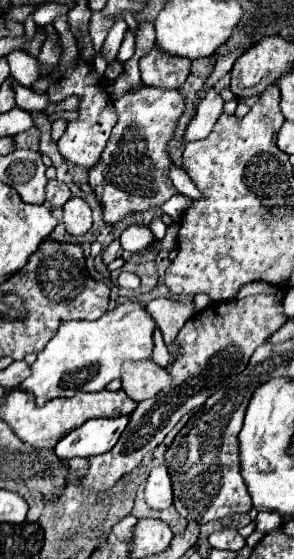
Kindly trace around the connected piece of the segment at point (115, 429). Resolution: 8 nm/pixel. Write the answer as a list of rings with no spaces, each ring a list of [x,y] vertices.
[[[116,416],[116,418],[96,418],[84,422],[80,428],[72,430],[64,440],[58,442],[56,454],[60,458],[74,458],[74,456],[96,456],[108,452],[128,426],[130,416]]]

